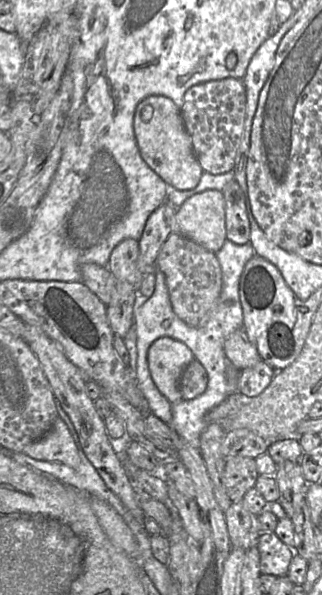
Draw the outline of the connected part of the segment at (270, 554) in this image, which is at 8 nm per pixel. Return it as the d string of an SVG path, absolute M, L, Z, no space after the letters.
M258 532L256 546L260 554L260 572L276 577L287 576L295 552L283 543L275 532Z

